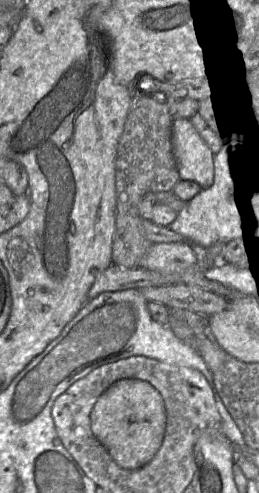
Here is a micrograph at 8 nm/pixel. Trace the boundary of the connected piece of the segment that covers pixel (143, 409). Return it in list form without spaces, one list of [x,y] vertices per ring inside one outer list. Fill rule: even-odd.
[[[133,378],[120,379],[96,401],[91,412],[91,430],[121,468],[139,469],[153,459],[162,445],[166,430],[163,398],[147,381]]]

